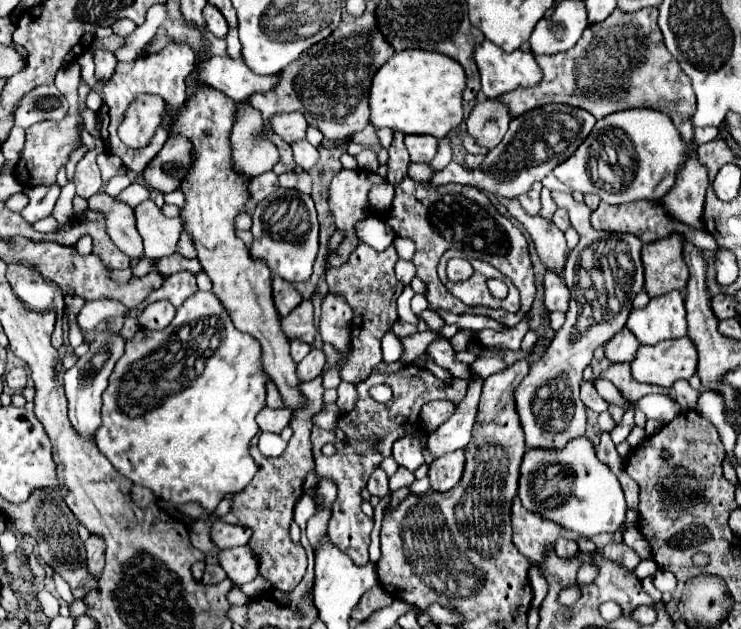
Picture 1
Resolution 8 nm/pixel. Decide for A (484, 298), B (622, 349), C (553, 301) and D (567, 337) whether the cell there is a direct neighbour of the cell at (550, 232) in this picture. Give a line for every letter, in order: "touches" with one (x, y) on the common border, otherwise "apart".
A: apart
B: apart
C: touches (555, 273)
D: touches (565, 263)

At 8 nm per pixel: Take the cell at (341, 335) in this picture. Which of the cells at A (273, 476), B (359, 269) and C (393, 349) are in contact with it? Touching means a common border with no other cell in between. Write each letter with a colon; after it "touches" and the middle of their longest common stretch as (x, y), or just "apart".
A: touches (334, 348)
B: touches (351, 317)
C: apart

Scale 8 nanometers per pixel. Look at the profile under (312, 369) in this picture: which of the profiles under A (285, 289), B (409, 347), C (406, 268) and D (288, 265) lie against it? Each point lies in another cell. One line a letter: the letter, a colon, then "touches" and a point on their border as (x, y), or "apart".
A: apart
B: apart
C: apart
D: apart

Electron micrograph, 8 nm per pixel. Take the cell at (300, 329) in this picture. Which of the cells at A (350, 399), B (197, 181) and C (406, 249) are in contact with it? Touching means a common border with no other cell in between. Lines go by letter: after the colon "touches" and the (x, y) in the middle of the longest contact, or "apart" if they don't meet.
A: apart
B: touches (282, 330)
C: apart

